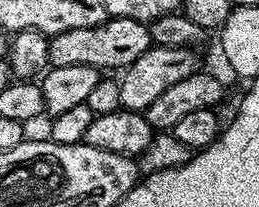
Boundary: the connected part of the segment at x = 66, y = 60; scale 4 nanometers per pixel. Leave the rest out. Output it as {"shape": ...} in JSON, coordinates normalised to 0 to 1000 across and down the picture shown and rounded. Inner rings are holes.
{"shape":[[[440,77],[398,97],[378,126],[328,126],[305,145],[255,145],[193,188],[189,314],[205,329],[239,319],[363,319],[390,338],[498,329],[564,242],[591,232],[587,140],[560,101],[517,87]]]}

